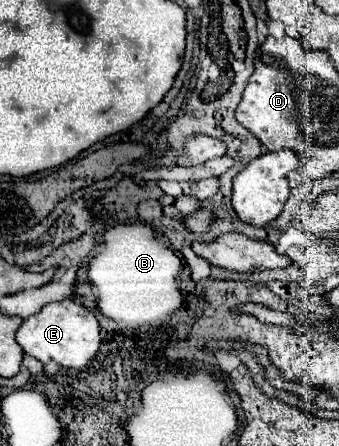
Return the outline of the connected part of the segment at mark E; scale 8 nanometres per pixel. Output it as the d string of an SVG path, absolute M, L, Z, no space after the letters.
M63 300L63 302L51 302L43 306L41 312L27 318L17 330L17 344L23 348L25 354L37 358L43 364L55 362L61 368L83 371L92 363L101 346L99 332L101 328L93 312L89 312L75 300Z

